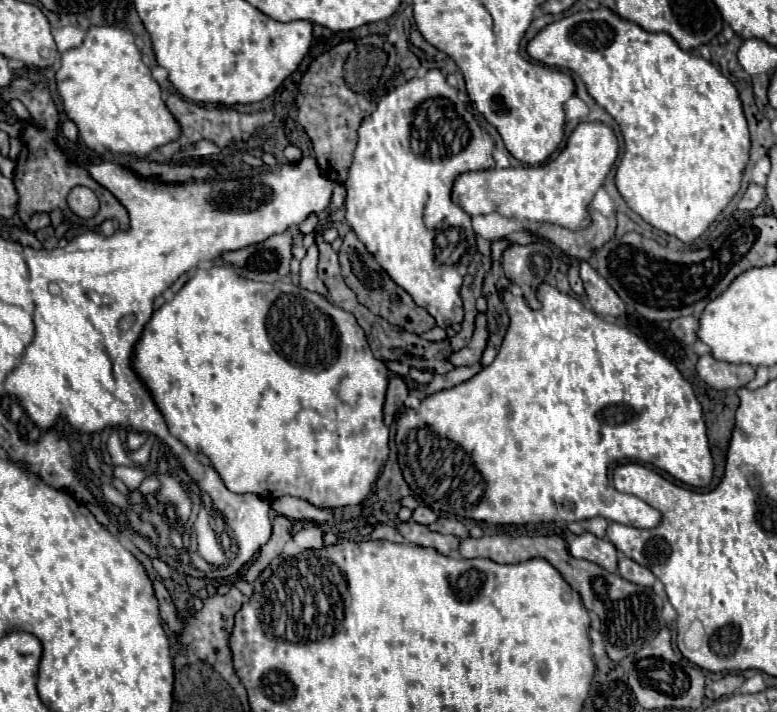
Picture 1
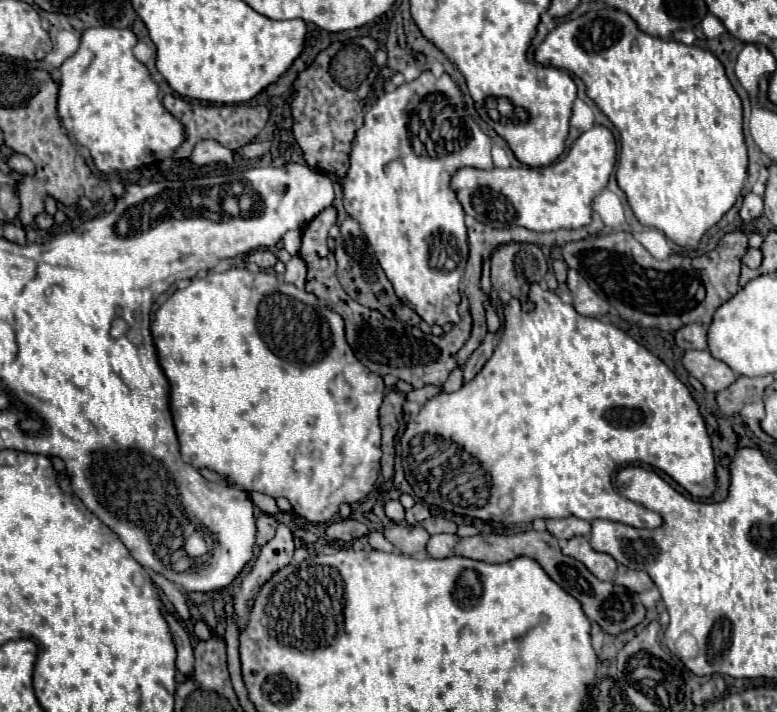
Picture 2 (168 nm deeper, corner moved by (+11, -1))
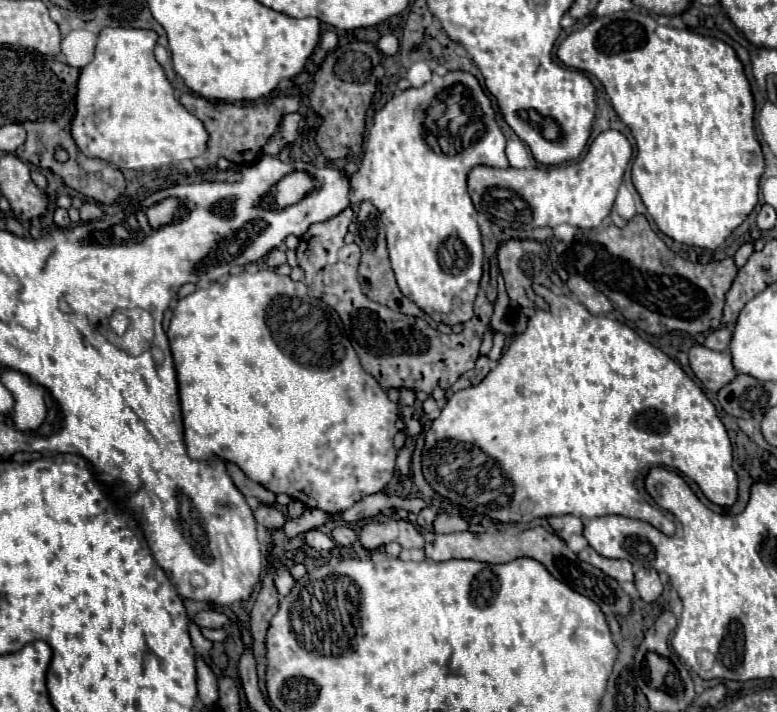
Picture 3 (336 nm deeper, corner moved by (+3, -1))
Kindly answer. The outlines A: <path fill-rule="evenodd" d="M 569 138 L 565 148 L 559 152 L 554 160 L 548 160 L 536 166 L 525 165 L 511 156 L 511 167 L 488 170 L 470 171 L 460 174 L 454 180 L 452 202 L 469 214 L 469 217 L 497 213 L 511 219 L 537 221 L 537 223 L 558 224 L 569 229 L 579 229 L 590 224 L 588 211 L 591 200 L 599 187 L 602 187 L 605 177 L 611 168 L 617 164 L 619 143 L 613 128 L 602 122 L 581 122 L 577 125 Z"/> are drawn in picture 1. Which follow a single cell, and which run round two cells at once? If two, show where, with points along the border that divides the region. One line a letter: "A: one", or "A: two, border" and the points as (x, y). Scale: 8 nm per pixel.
A: one

